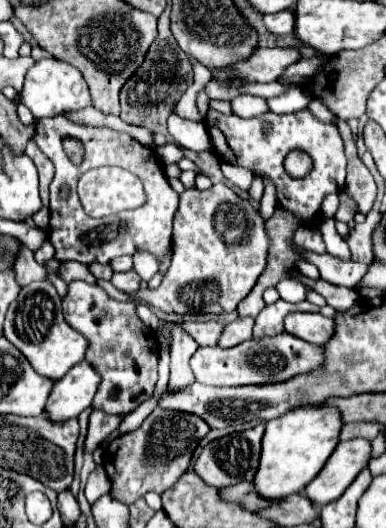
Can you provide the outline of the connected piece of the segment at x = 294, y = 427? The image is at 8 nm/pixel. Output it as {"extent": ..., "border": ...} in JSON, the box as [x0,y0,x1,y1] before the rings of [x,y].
{"extent":[253,407,341,499],"border":[[[303,407],[293,409],[277,419],[267,421],[261,441],[261,459],[253,477],[255,493],[263,499],[283,499],[299,493],[321,471],[329,455],[333,453],[341,431],[339,411],[335,407]]]}

